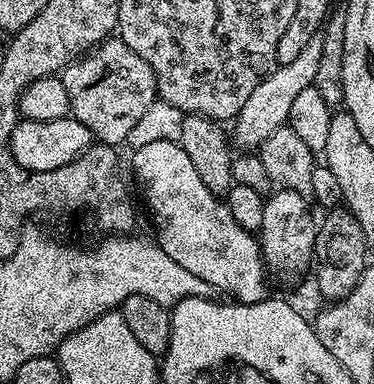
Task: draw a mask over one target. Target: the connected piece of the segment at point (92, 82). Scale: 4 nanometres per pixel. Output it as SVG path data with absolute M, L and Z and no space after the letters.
M107 39L86 55L71 62L61 73L65 95L69 95L70 116L89 127L96 142L123 145L129 131L157 99L153 67L124 41Z

